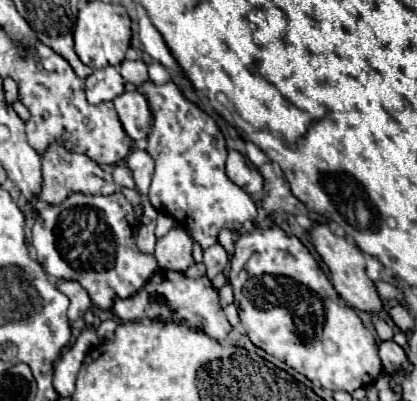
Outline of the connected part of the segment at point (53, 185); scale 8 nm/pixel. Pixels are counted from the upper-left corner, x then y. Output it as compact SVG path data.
M50 145L42 153L42 201L44 203L60 203L70 193L90 193L90 195L112 195L120 187L112 181L110 175L106 175L98 163L94 163L90 157L74 151L66 151L66 147Z

